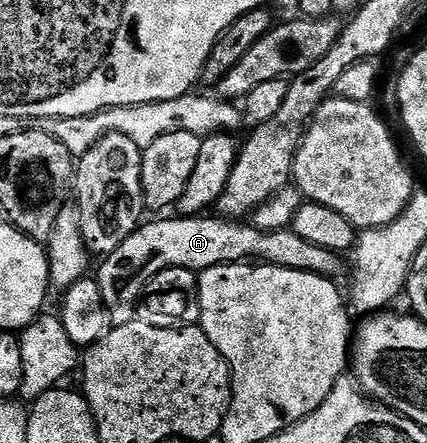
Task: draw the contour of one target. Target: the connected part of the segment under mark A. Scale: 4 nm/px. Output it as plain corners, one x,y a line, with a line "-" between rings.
174,216
160,222
144,221
139,229
127,237
111,254
102,259
97,273
97,281
111,321
115,326
123,326
136,317
140,298
147,285
158,274
169,268
185,268
202,272
214,266
243,264
248,260
258,260
263,264
284,266
294,270
304,270
314,274
324,274
327,278
338,279
343,270
343,262
336,251
317,248
309,240
301,240
288,228
286,230
261,230
254,224
244,224
239,220
228,220
222,216

